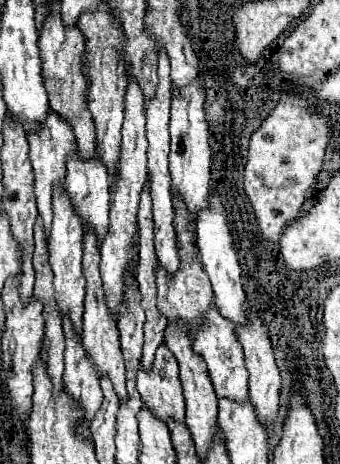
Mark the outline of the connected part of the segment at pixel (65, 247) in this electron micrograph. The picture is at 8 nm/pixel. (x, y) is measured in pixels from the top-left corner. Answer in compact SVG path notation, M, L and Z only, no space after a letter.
M54 189L54 219L52 219L52 233L48 241L50 251L50 265L54 271L54 299L60 311L60 317L68 317L76 335L82 333L82 313L84 313L84 273L82 273L82 223L74 213L70 199L64 189Z

